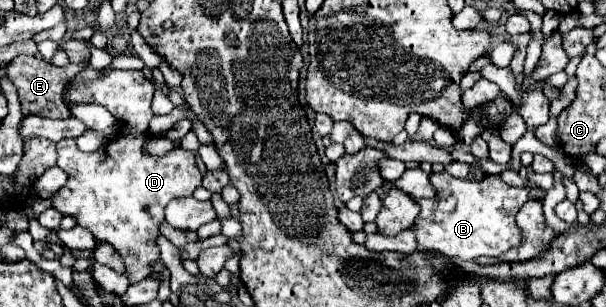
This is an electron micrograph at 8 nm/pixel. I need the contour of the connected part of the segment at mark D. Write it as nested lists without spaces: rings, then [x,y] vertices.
[[[87,67],[81,71],[67,87],[63,101],[65,103],[99,103],[105,105],[111,115],[115,115],[123,123],[123,133],[119,139],[111,141],[111,149],[99,149],[95,153],[83,153],[77,149],[75,139],[63,139],[57,143],[59,159],[57,165],[69,175],[67,185],[51,197],[53,207],[59,209],[63,215],[73,215],[77,217],[79,225],[89,229],[99,241],[107,241],[115,247],[117,253],[121,253],[125,265],[127,265],[127,275],[131,283],[141,281],[143,277],[157,277],[151,271],[151,263],[159,259],[159,247],[155,239],[159,237],[159,225],[163,221],[163,211],[165,205],[175,199],[175,197],[185,197],[193,195],[193,191],[201,185],[201,173],[195,163],[195,155],[191,151],[171,151],[165,157],[151,157],[141,151],[141,145],[149,137],[149,121],[153,119],[151,111],[151,99],[153,99],[153,79],[147,79],[143,71],[117,71],[117,69],[105,69],[97,71]]]

